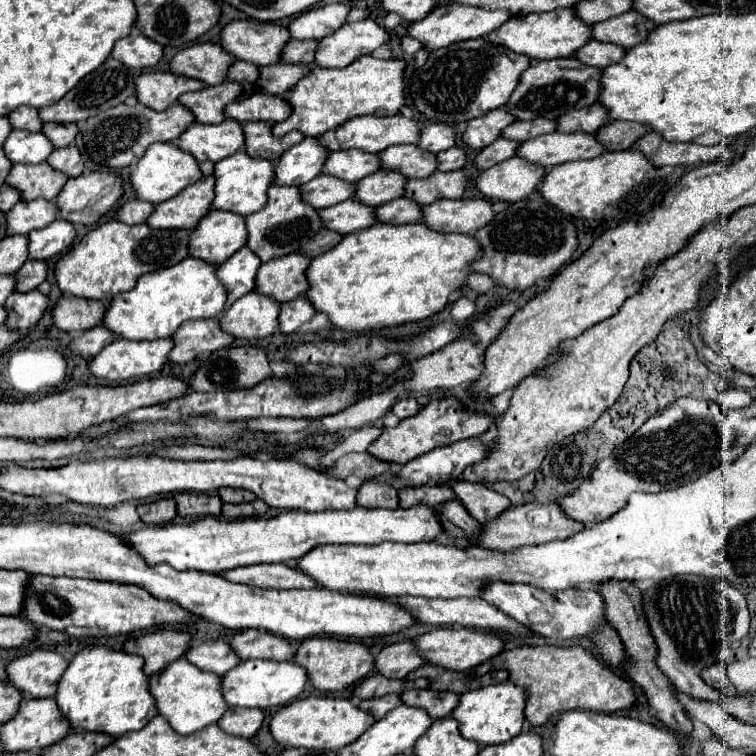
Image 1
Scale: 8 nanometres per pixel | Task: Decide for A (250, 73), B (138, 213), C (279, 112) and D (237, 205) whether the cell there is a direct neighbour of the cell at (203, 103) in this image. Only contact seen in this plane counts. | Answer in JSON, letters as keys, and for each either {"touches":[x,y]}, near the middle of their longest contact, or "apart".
{"A":{"touches":[235,81]},"B":"apart","C":{"touches":[228,103]},"D":"apart"}

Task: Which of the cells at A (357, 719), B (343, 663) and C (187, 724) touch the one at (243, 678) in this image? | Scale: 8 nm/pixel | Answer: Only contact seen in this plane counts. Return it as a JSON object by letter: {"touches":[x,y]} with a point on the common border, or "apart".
{"A":{"touches":[290,703]},"B":{"touches":[304,668]},"C":{"touches":[222,693]}}

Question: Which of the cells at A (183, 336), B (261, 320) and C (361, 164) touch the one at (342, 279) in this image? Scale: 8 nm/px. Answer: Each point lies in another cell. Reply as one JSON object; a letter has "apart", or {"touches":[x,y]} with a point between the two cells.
{"A":"apart","B":"apart","C":"apart"}

